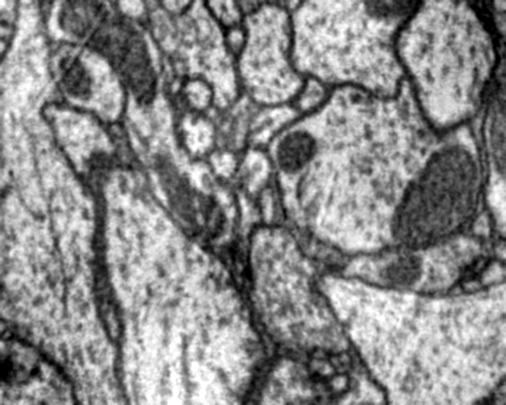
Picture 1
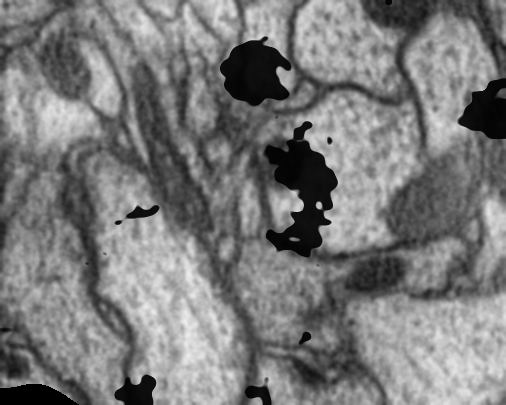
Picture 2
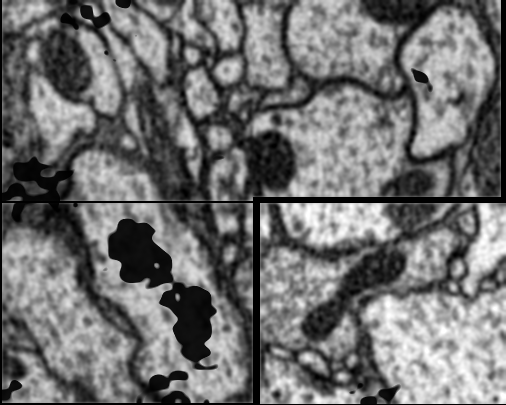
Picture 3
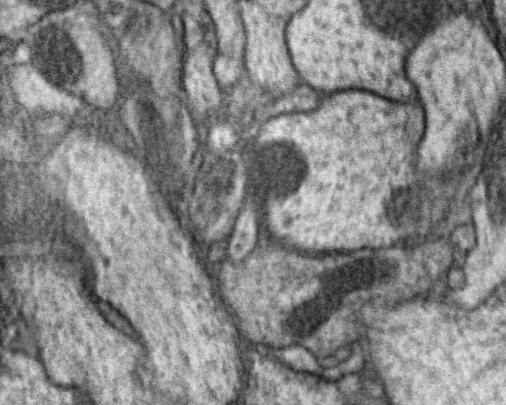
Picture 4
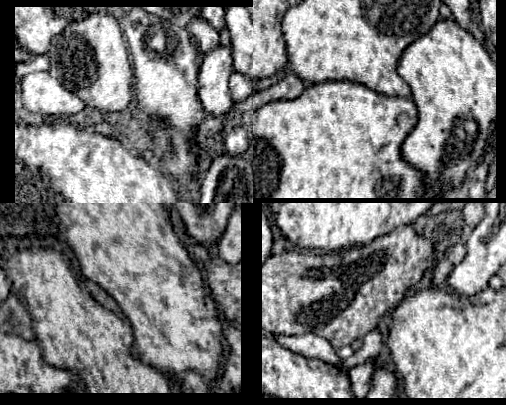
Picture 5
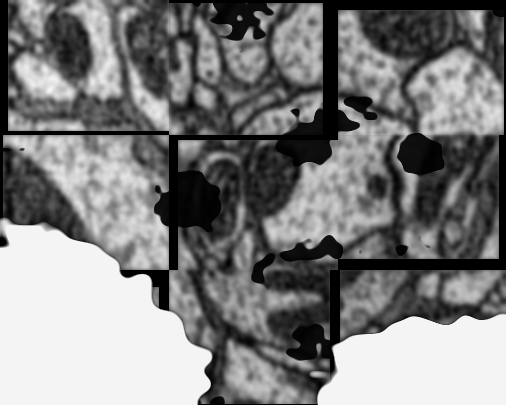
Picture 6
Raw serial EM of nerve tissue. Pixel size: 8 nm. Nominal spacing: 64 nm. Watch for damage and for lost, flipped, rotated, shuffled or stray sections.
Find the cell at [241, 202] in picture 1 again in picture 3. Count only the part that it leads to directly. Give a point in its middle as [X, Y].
[231, 251]

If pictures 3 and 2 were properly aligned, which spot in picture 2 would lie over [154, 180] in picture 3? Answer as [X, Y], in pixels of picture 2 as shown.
[154, 182]

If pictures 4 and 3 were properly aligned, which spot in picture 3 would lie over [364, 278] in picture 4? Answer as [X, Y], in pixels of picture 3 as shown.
[373, 275]

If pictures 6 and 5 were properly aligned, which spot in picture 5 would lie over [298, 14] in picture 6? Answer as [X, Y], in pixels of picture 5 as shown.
[314, 6]

